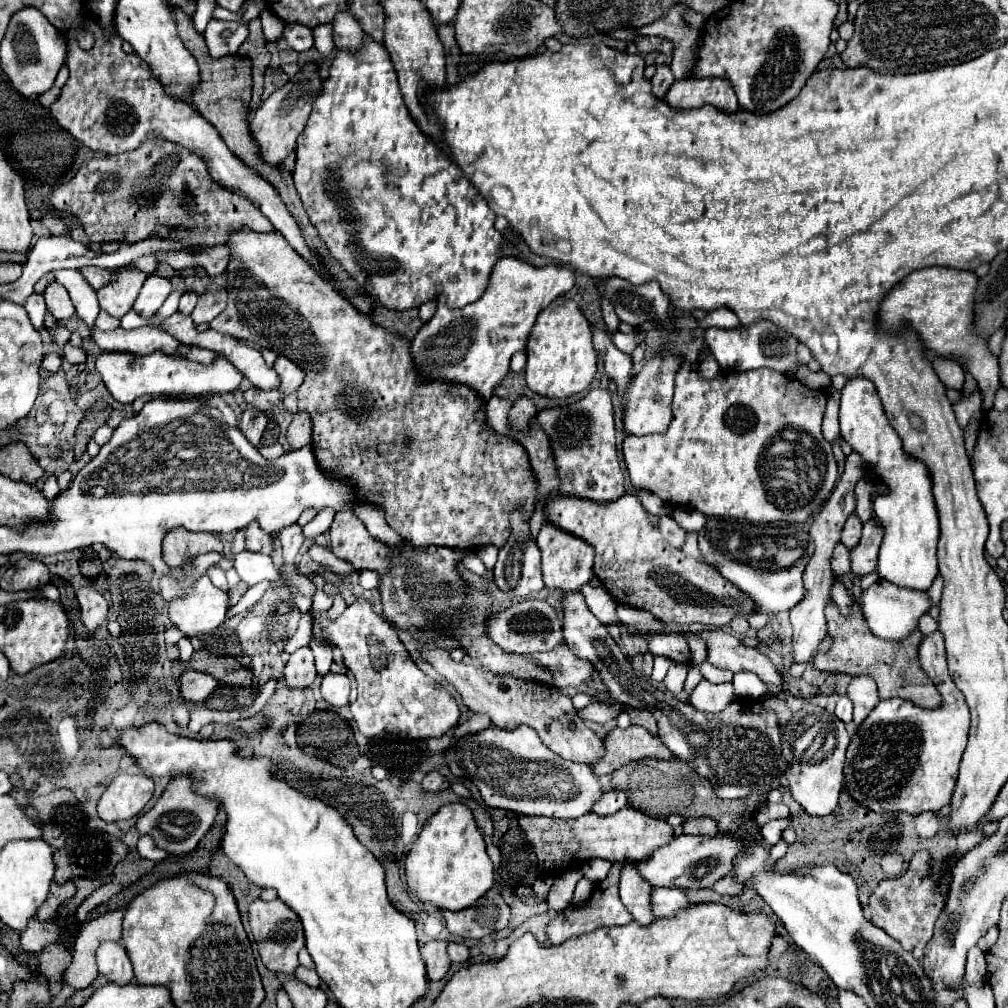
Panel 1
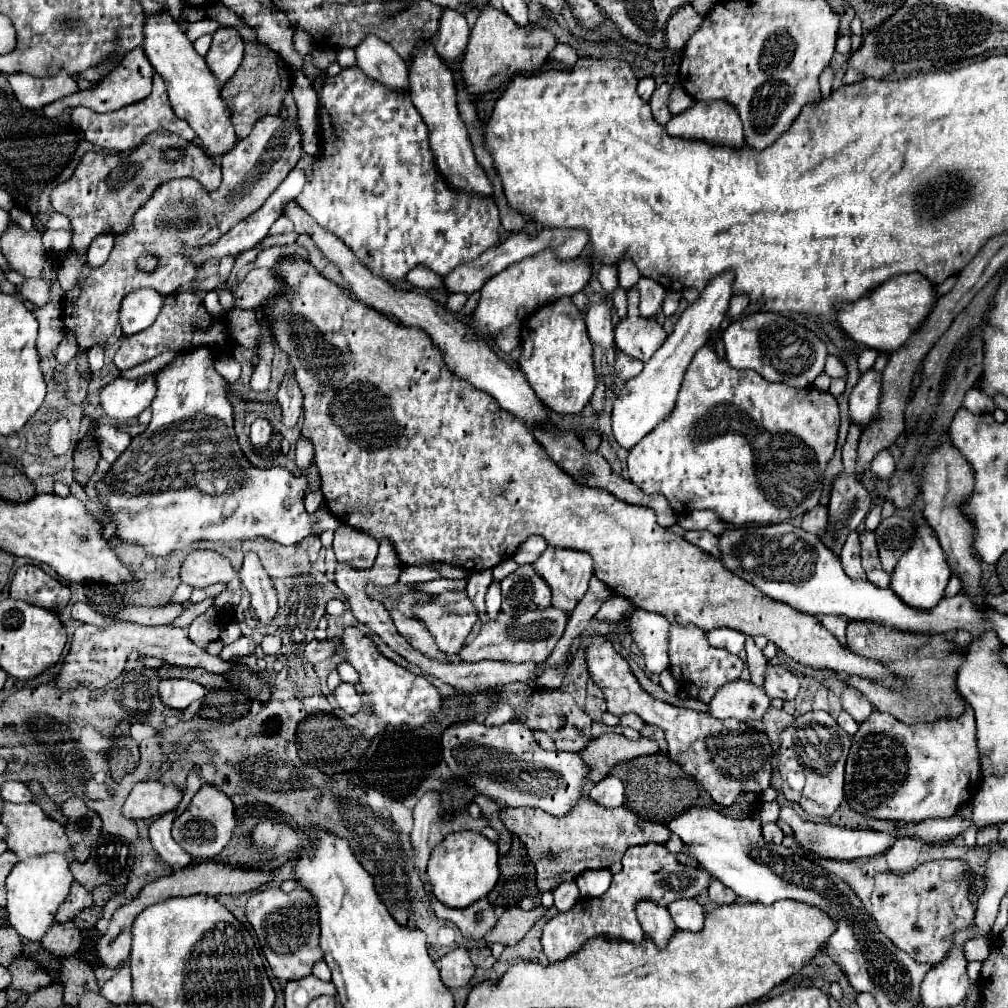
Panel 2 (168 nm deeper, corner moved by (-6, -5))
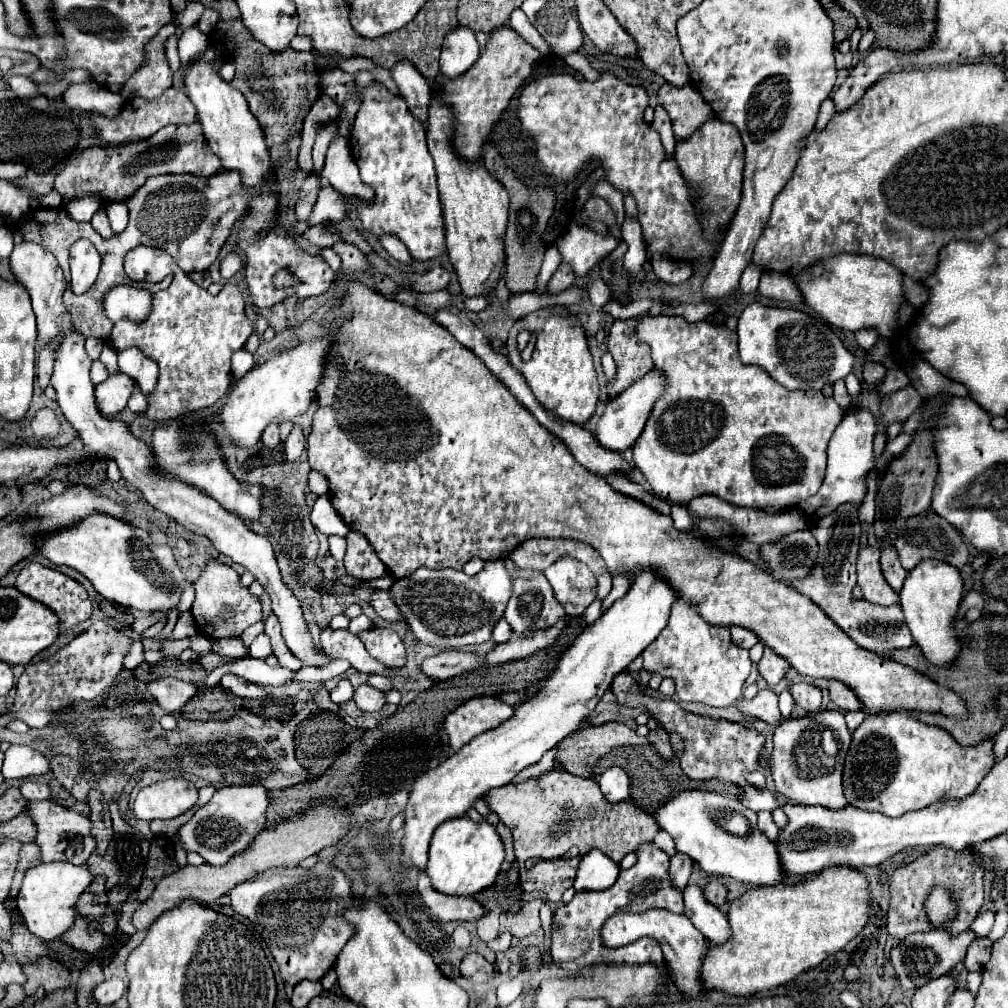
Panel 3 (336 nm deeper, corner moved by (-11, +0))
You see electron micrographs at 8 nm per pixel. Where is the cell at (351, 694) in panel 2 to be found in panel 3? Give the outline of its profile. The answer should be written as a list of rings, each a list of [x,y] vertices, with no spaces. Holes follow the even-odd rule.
[[[360,685],[354,689],[354,703],[364,713],[376,713],[382,709],[386,699],[384,699],[382,691],[378,691],[370,685]]]

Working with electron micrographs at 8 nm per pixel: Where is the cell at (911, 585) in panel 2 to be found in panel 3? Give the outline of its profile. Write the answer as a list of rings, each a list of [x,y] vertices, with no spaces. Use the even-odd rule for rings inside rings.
[[[936,559],[920,561],[904,581],[900,591],[900,605],[904,609],[906,625],[914,637],[914,643],[922,649],[928,661],[936,665],[944,665],[944,661],[952,661],[956,657],[956,649],[960,649],[960,641],[956,641],[956,631],[952,629],[952,619],[962,599],[962,577],[954,565]]]

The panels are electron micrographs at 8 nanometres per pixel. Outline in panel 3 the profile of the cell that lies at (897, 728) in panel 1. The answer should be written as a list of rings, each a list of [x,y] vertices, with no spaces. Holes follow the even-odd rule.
[[[902,711],[870,713],[864,723],[852,733],[852,745],[844,765],[844,795],[848,803],[858,809],[878,811],[888,817],[900,817],[908,811],[918,811],[938,801],[964,799],[972,795],[980,781],[986,777],[986,773],[992,769],[992,765],[992,739],[984,739],[972,747],[962,747],[948,731],[920,723]]]

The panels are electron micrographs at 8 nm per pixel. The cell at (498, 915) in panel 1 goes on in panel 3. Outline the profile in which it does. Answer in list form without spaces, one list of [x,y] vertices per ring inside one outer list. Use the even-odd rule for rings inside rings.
[[[424,869],[418,873],[418,891],[424,903],[440,921],[478,921],[486,909],[474,897],[444,897],[430,885],[430,877]]]

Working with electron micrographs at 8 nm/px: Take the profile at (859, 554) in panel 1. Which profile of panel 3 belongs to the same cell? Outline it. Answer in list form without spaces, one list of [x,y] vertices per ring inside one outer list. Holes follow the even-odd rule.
[[[926,511],[926,513],[920,513],[920,515],[914,515],[914,517],[906,519],[904,527],[896,535],[894,549],[898,553],[900,565],[908,571],[912,567],[916,567],[916,563],[922,561],[922,559],[940,559],[940,561],[946,561],[946,563],[960,569],[962,565],[968,563],[968,557],[970,557],[968,545],[962,541],[958,531],[944,517],[936,515],[934,511]]]

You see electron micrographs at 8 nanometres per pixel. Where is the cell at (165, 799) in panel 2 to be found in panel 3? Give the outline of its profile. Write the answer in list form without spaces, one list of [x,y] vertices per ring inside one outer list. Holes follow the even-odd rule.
[[[186,777],[158,781],[144,787],[134,801],[134,815],[138,819],[174,819],[196,805],[198,791]]]

